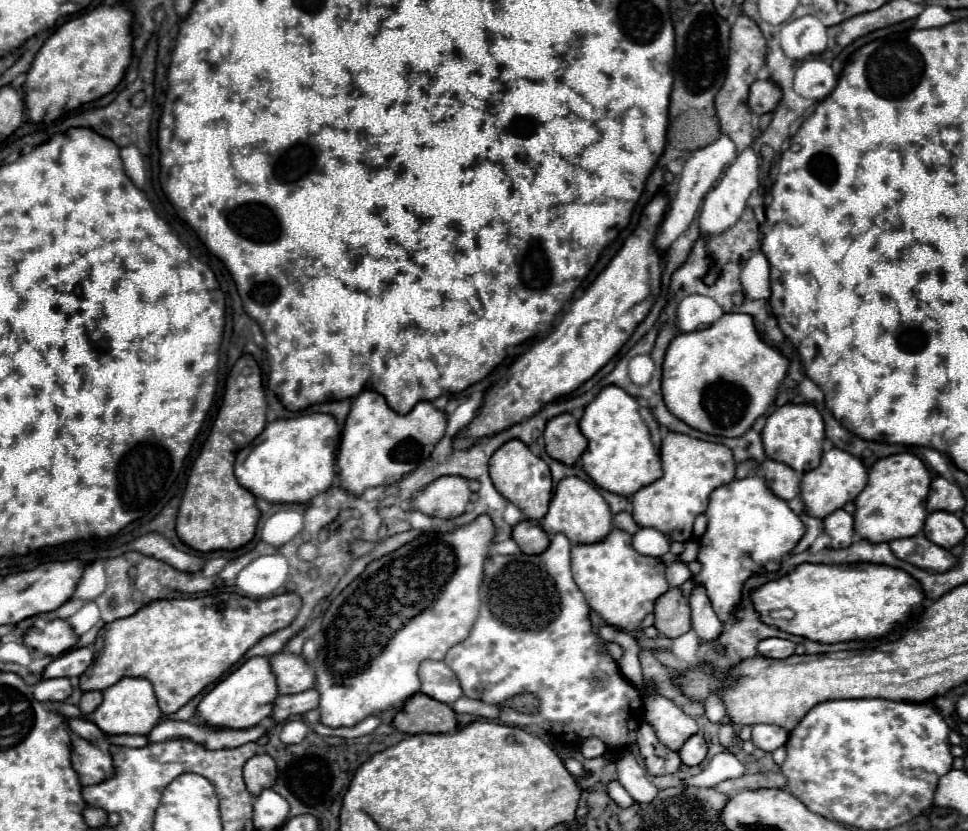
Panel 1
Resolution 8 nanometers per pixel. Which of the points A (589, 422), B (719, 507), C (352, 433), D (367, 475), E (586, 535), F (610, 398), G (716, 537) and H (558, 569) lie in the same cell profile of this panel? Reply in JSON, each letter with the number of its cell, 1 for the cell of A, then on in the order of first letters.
{"A":1,"B":2,"C":3,"D":3,"E":4,"F":1,"G":2,"H":5}

